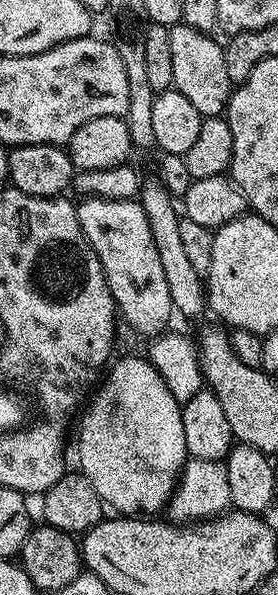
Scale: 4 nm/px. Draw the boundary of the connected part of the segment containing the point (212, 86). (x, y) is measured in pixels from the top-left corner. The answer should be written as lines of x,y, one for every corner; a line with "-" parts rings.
185,23
170,25
169,47
173,53
173,88
185,94
190,104
203,117
223,116
233,91
233,85
225,66
224,45
218,44
214,35
193,30

